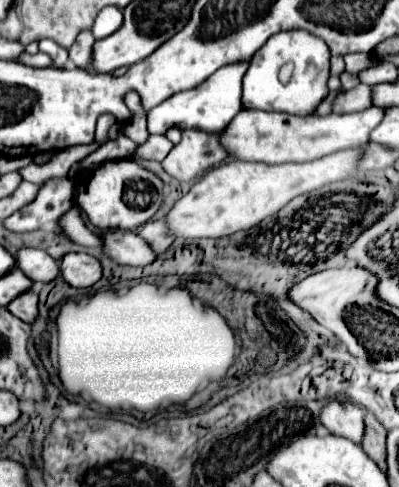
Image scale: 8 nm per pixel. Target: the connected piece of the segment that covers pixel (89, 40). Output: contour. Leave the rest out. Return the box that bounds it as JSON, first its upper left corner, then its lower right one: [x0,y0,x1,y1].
[70,32,96,68]

